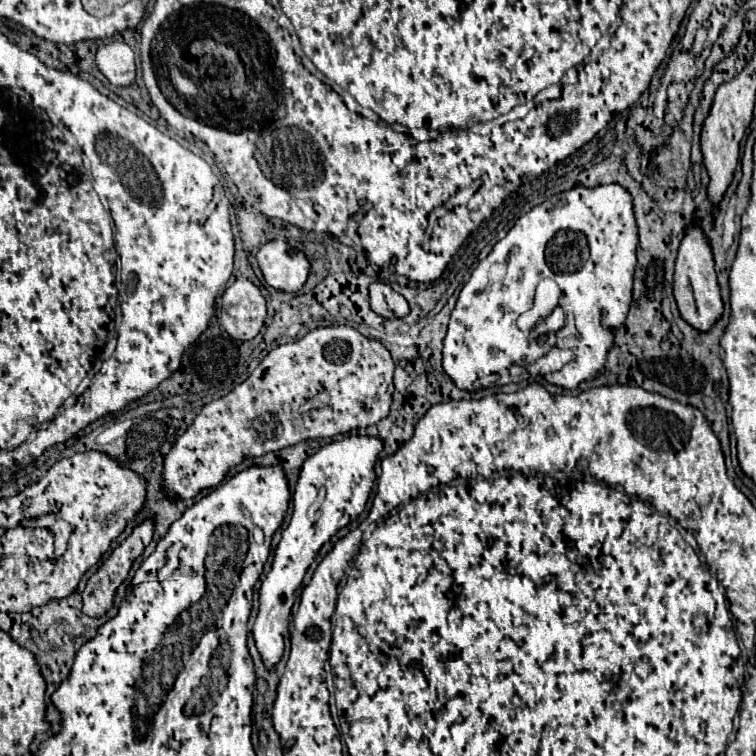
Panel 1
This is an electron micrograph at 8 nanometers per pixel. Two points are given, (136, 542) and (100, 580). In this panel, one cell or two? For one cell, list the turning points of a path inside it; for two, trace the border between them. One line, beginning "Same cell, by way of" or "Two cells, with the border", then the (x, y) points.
Same cell, by way of (125, 547)

